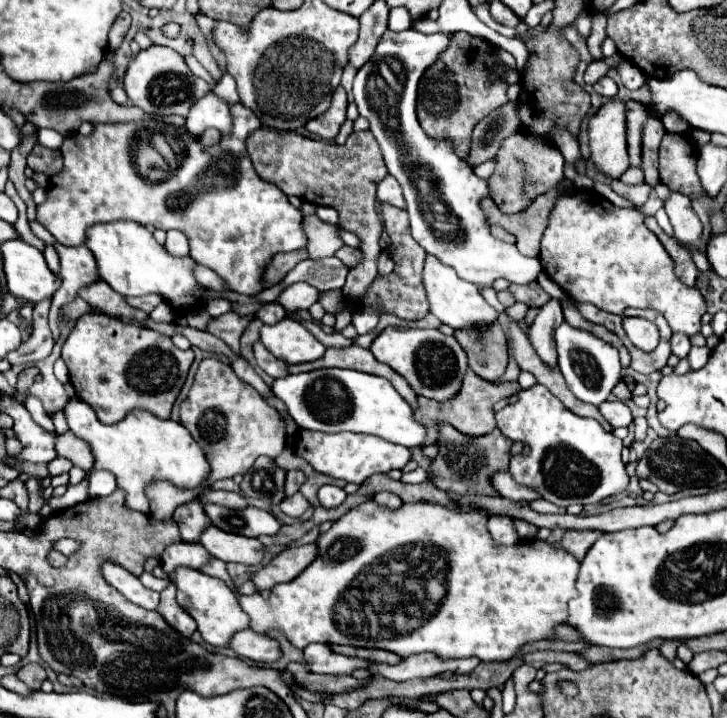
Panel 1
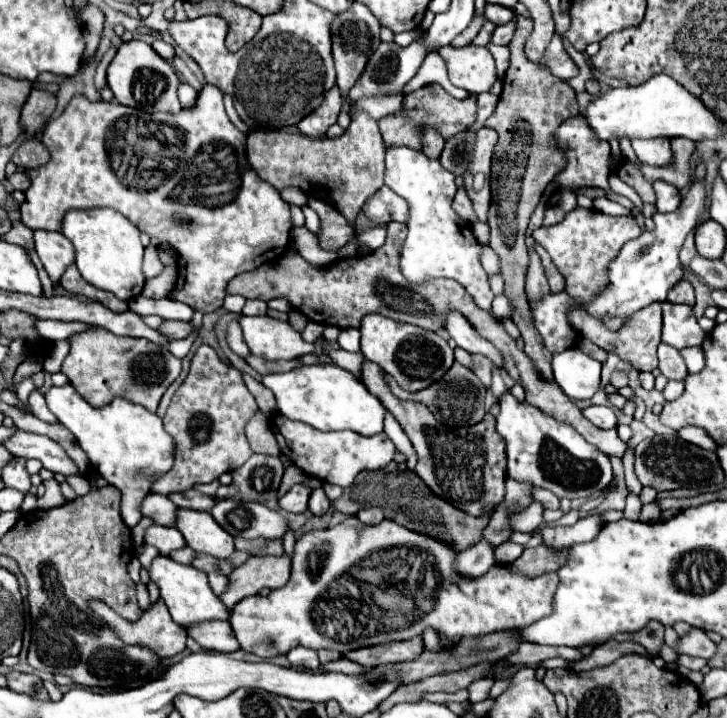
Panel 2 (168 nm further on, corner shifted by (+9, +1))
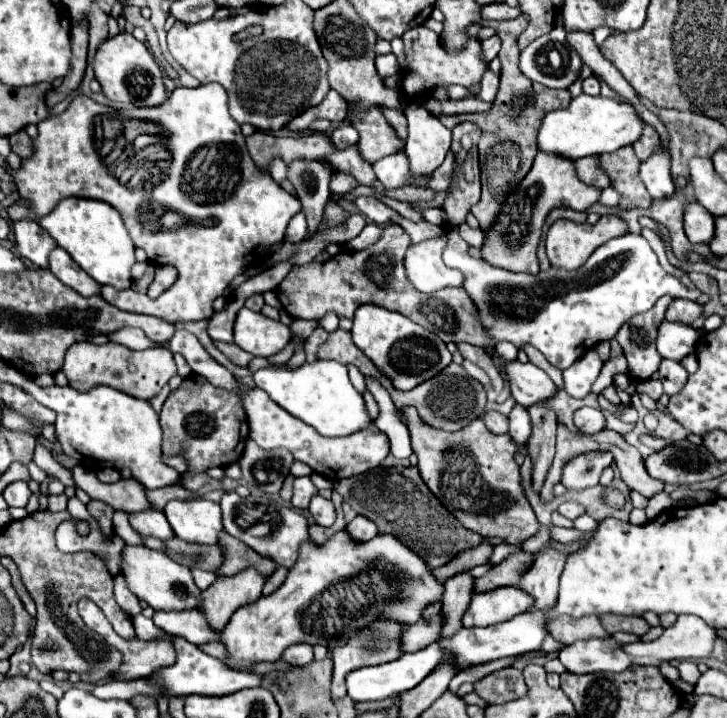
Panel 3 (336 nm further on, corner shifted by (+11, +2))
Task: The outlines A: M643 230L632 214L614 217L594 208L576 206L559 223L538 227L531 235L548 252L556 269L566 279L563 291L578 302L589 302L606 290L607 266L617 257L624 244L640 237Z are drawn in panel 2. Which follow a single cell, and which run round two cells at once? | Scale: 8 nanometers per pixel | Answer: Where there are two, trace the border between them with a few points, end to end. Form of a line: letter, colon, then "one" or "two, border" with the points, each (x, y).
A: one

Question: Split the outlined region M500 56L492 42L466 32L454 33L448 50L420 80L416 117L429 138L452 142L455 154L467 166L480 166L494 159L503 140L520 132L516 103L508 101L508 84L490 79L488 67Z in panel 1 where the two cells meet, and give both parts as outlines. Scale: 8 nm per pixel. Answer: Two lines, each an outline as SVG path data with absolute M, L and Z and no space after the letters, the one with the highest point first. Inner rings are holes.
M460 31L454 33L449 49L420 80L416 102L419 125L429 138L452 142L455 154L461 159L469 154L475 125L508 101L508 84L499 79L492 81L488 75L487 69L494 61L500 61L500 56L492 42Z
M507 101L475 125L469 154L464 159L465 164L473 169L494 159L503 140L518 132L520 132L520 123L516 113L516 103Z

